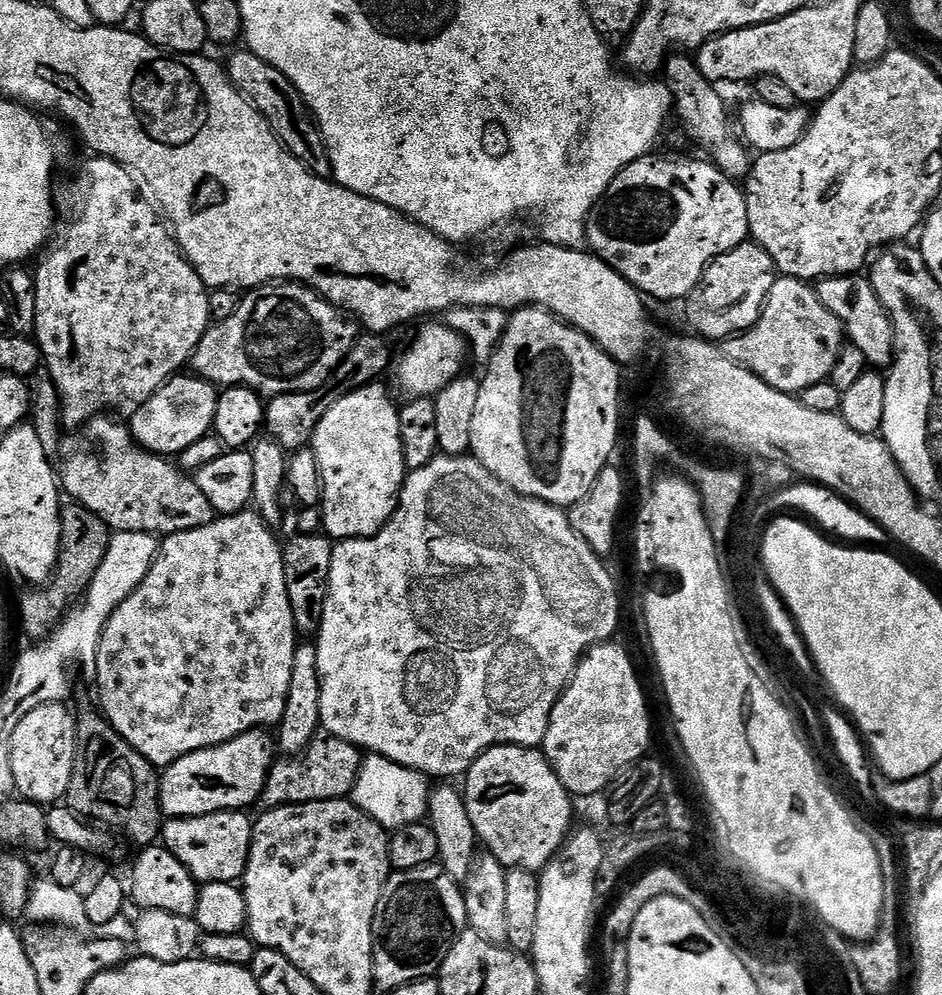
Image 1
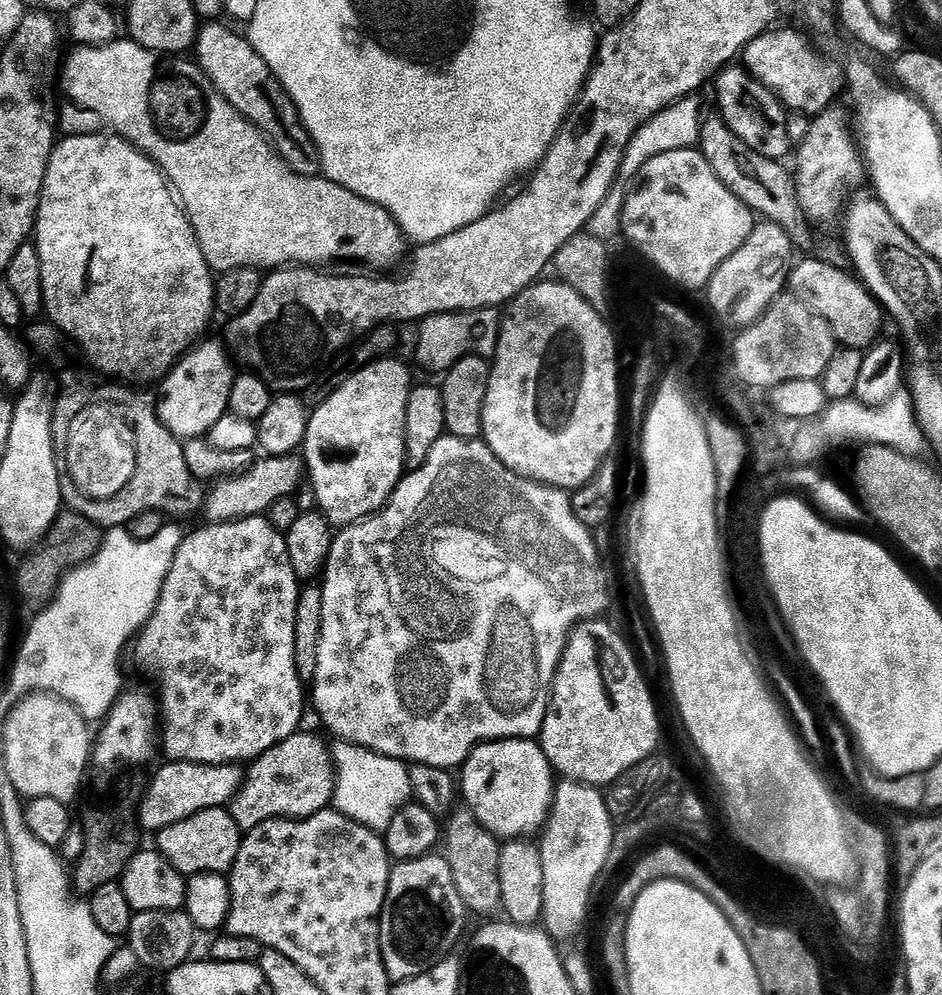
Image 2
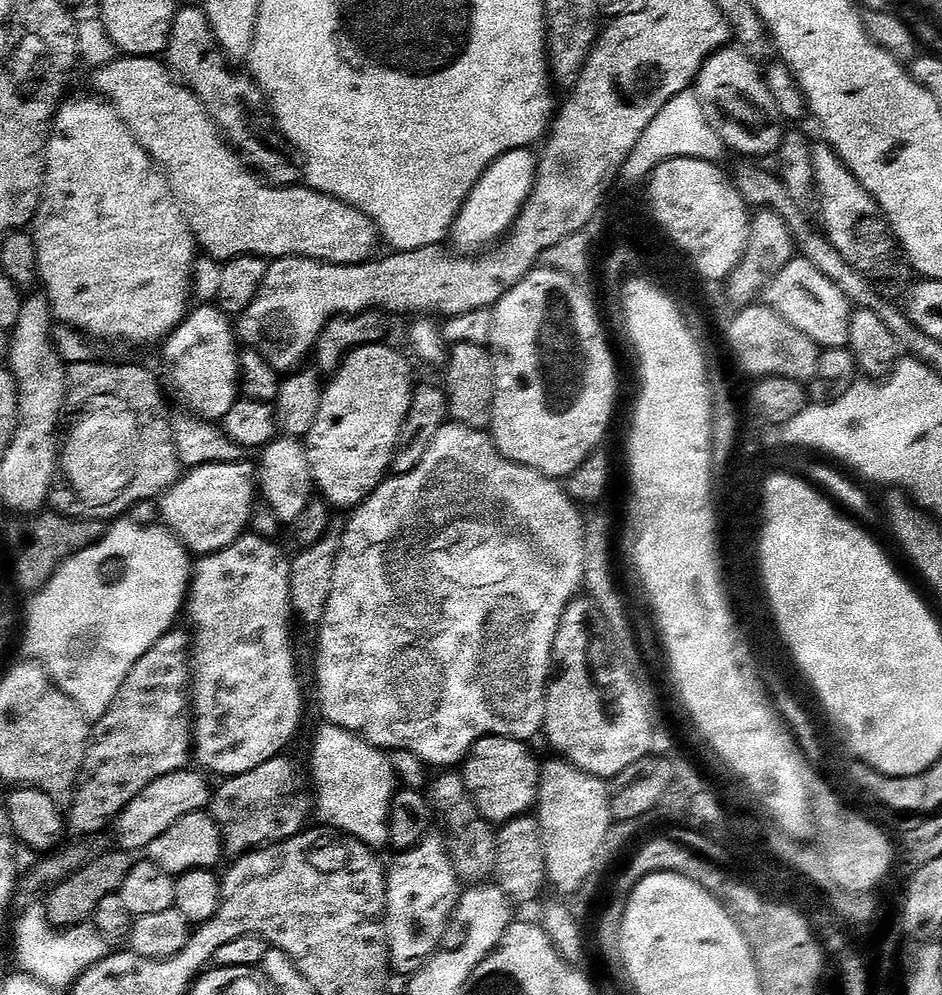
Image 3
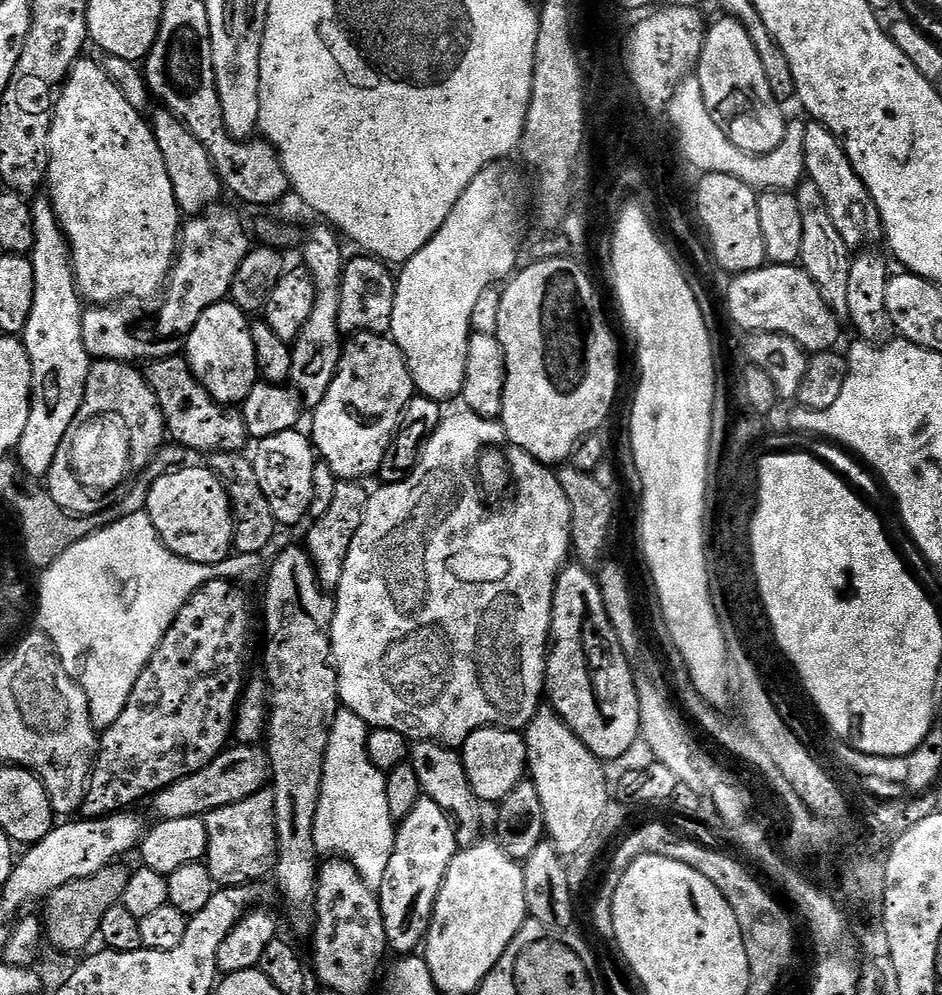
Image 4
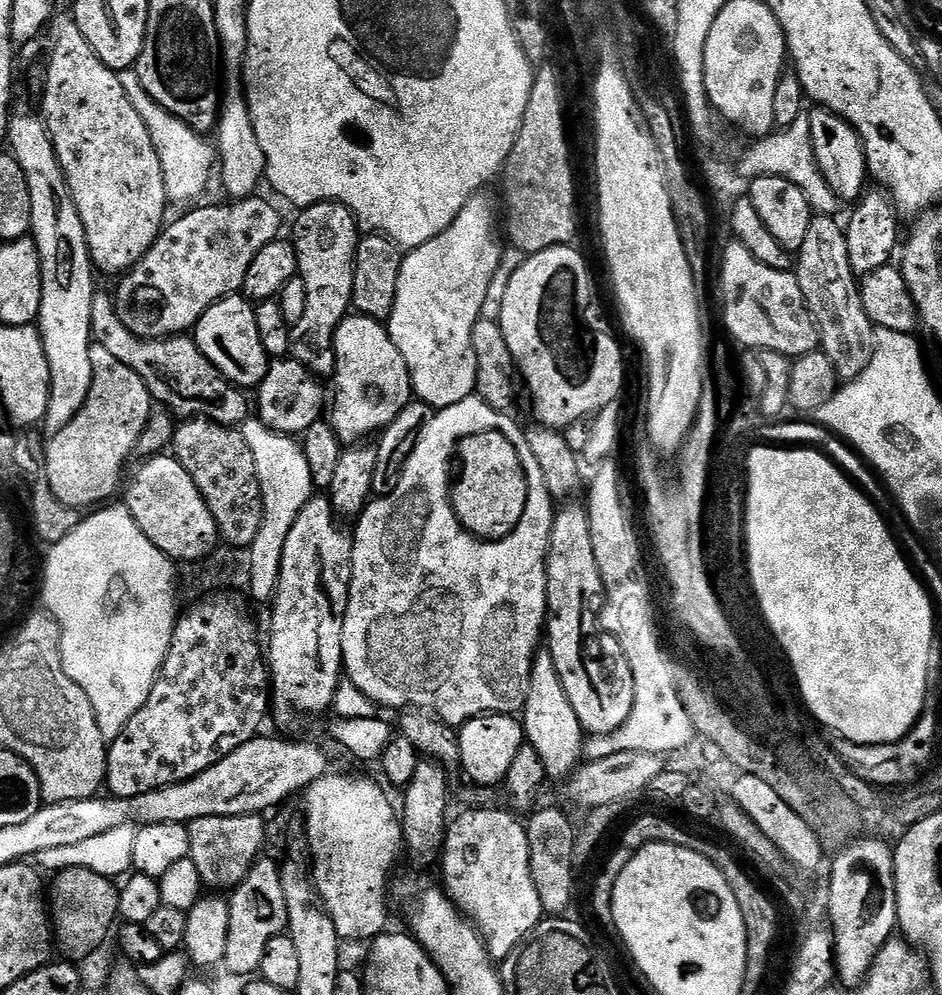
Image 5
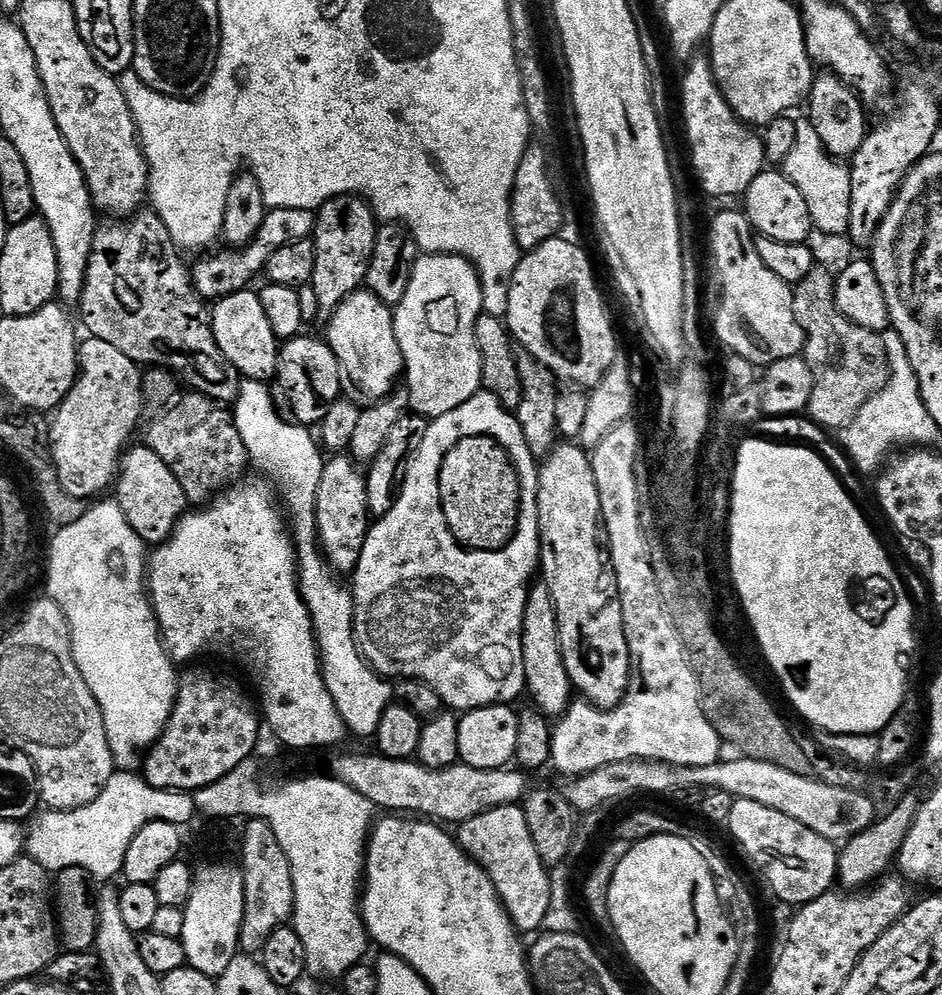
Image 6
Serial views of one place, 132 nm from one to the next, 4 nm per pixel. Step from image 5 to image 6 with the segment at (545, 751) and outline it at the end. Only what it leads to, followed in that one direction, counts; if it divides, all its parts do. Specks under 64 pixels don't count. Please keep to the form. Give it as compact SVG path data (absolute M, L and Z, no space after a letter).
M542 582L537 583L528 594L522 630L522 662L526 692L529 697L532 695L531 703L549 718L559 718L569 711L571 704L568 703L574 697L574 689L560 649L556 607L548 587Z

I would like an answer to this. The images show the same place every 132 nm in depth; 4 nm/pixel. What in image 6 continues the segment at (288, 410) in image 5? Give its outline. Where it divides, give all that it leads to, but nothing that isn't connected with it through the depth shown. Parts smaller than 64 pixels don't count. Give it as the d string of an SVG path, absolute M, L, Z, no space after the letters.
M308 335L295 336L281 347L280 357L276 363L274 392L279 403L292 411L290 416L295 423L316 426L326 418L332 404L341 399L342 377L338 358L331 346L323 339L315 340Z

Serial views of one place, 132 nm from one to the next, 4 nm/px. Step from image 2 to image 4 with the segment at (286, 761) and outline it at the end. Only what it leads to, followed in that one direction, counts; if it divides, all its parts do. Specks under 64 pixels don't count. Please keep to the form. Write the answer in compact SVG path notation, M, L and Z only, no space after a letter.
M271 787L261 788L259 792L250 794L250 798L242 798L242 802L234 802L230 806L208 812L203 822L207 830L204 863L217 887L233 888L254 884L263 881L263 876L273 875L278 834L274 826L274 794Z

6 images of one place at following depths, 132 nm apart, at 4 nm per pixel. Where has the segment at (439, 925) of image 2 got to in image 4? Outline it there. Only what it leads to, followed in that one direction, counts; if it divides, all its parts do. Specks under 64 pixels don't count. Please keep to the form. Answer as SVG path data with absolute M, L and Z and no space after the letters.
M421 795L418 806L414 806L414 810L410 810L410 814L406 814L404 820L399 821L396 829L396 841L394 842L394 854L390 854L390 863L386 865L386 878L382 878L382 886L378 889L380 897L380 909L382 910L382 922L386 926L386 938L388 939L388 947L396 954L412 954L423 945L428 938L428 928L432 924L432 915L434 914L434 906L438 902L438 894L444 885L446 878L446 870L450 866L450 862L455 858L458 851L456 842L456 831L452 825L452 820L446 814L446 810L442 810L442 806L438 806L438 802L434 802L430 797Z

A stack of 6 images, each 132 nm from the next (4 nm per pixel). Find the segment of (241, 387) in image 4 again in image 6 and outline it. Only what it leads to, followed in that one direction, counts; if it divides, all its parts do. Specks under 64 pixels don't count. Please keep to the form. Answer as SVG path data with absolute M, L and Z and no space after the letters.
M245 290L223 296L215 301L212 313L212 329L214 342L218 350L246 380L271 381L276 374L276 363L280 357L281 345L276 339L274 330L270 330L270 322L262 311L262 302L255 291Z

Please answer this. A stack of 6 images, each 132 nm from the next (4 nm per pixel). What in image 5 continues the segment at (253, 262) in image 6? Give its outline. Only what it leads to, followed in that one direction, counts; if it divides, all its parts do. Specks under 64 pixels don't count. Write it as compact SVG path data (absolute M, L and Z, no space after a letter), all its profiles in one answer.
M255 195L246 200L220 204L217 208L193 207L188 210L193 212L178 217L173 224L171 221L161 231L148 253L128 269L121 279L125 280L121 282L120 289L114 292L116 313L130 334L143 340L165 340L191 333L210 306L243 289L246 270L250 270L250 262L254 262L258 250L281 235L279 210L270 201L260 199Z

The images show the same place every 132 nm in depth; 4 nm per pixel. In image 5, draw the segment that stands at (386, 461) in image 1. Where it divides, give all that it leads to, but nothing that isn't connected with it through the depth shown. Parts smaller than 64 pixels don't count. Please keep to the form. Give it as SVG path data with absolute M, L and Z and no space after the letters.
M349 314L338 326L336 331L336 397L330 400L330 423L334 434L340 440L341 445L356 446L367 436L375 437L383 433L384 429L402 414L406 405L411 404L414 399L412 390L412 379L410 370L406 366L406 358L398 354L398 346L394 346L392 335L388 333L387 327L381 321L361 316L359 314Z

